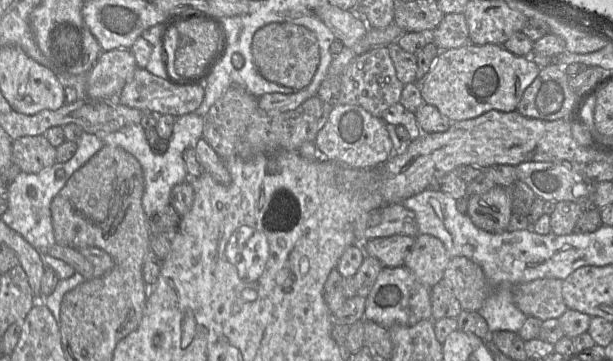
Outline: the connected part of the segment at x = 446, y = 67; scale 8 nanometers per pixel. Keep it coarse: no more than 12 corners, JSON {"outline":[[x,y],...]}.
{"outline":[[501,45],[440,51],[418,82],[449,121],[514,112],[541,64]]}

